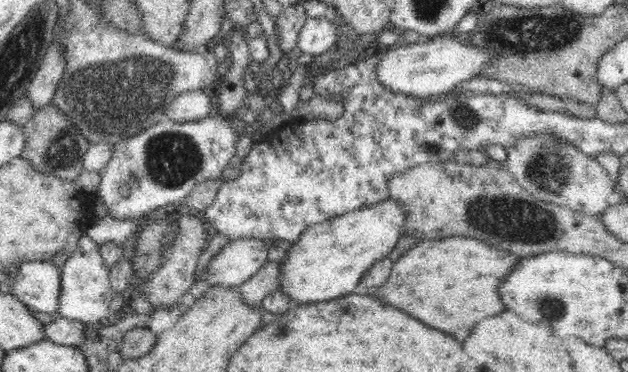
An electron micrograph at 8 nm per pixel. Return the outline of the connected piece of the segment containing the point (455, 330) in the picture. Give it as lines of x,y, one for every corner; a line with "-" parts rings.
459,235
421,240
413,251
402,255
394,263
387,281
370,293
378,300
409,313
421,323
445,331
457,341
465,341
481,319
503,311
499,285
517,263
517,255
501,251
481,239
467,239

